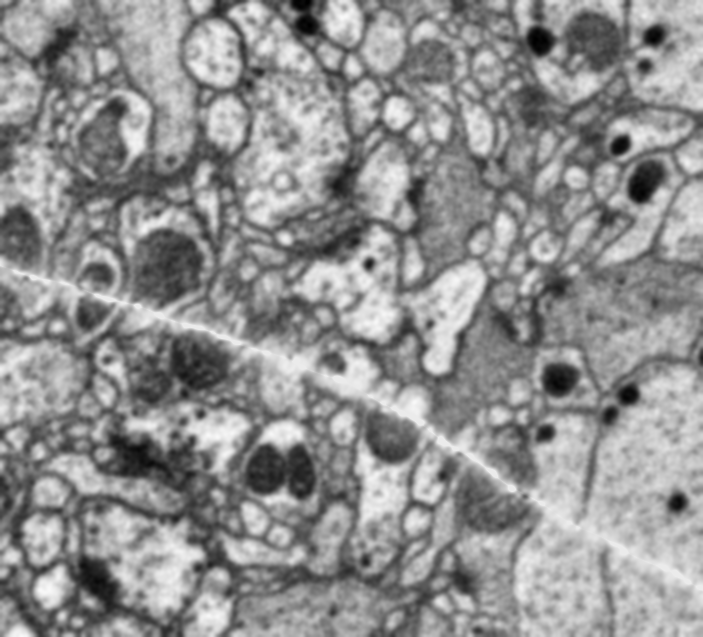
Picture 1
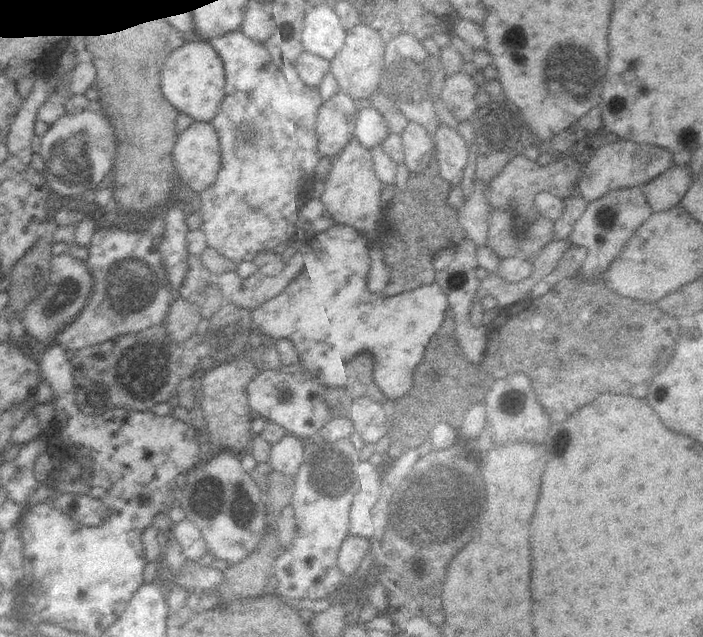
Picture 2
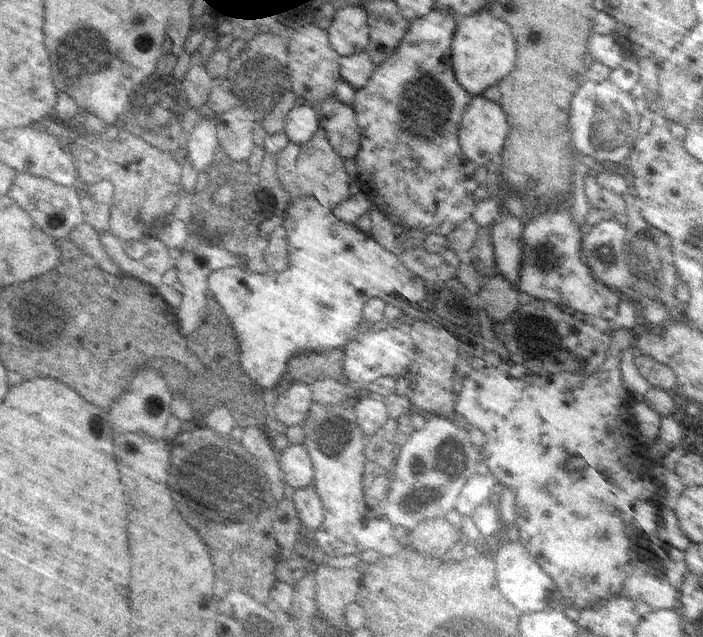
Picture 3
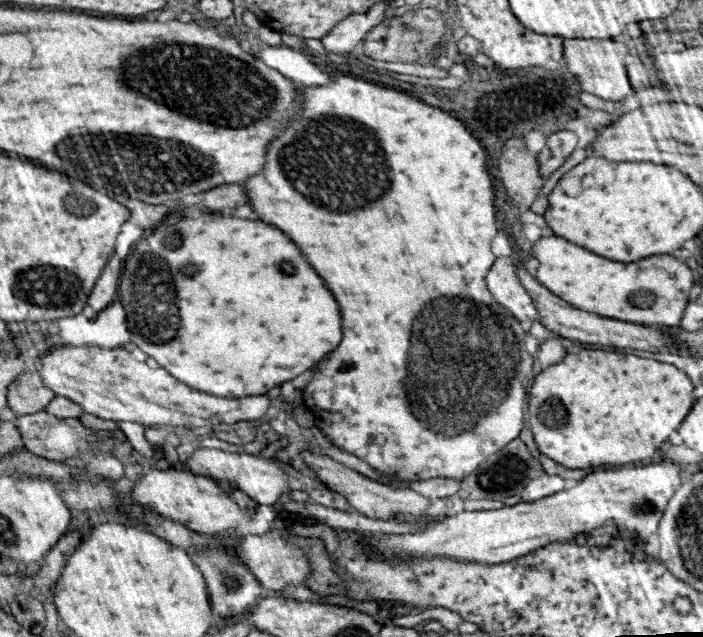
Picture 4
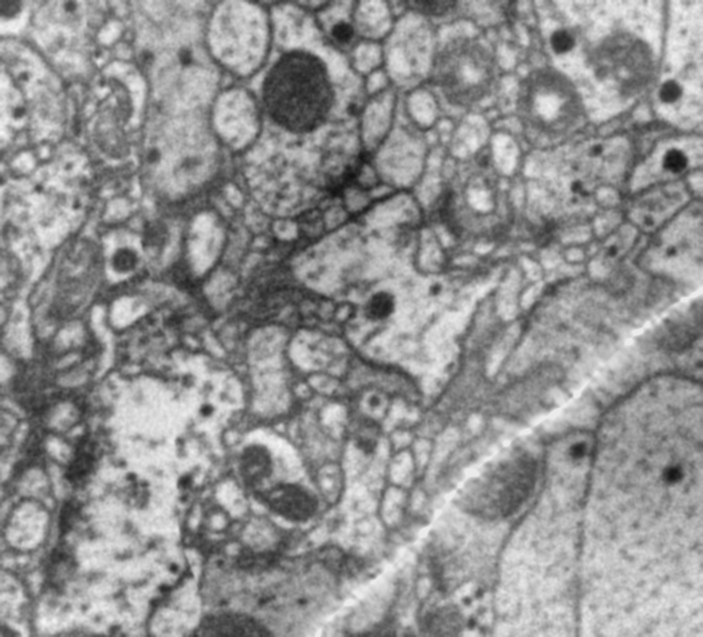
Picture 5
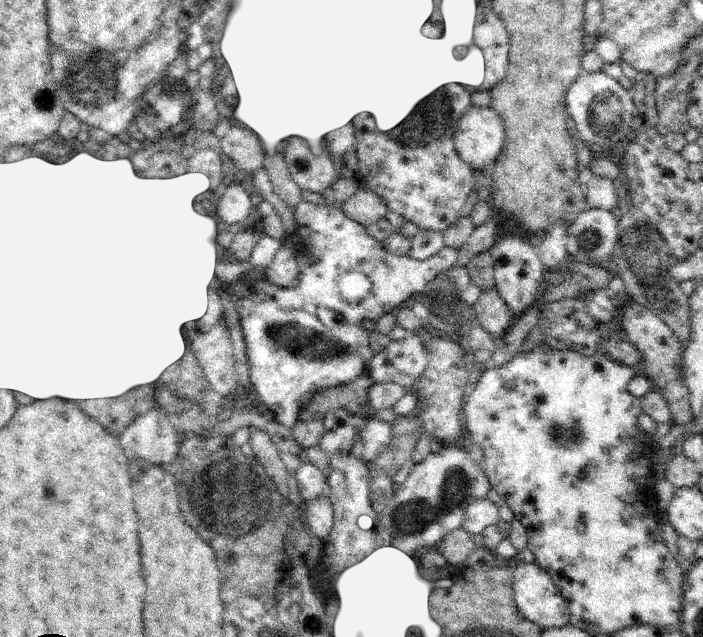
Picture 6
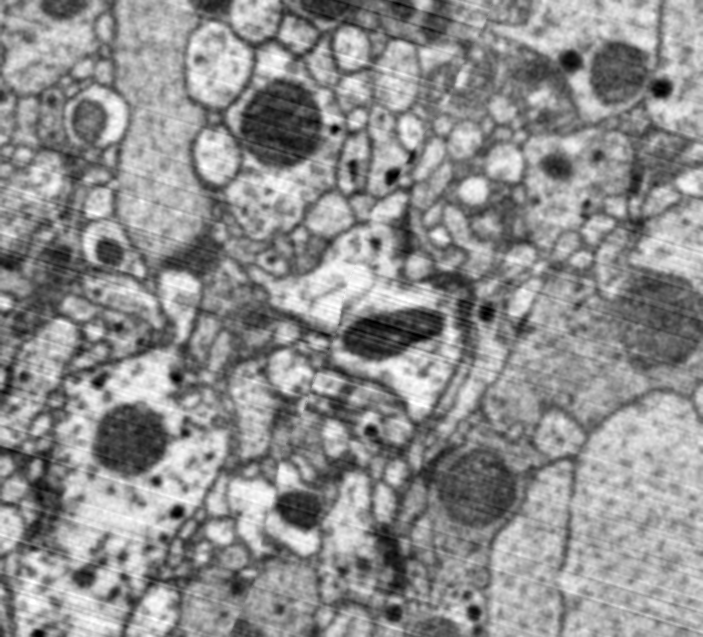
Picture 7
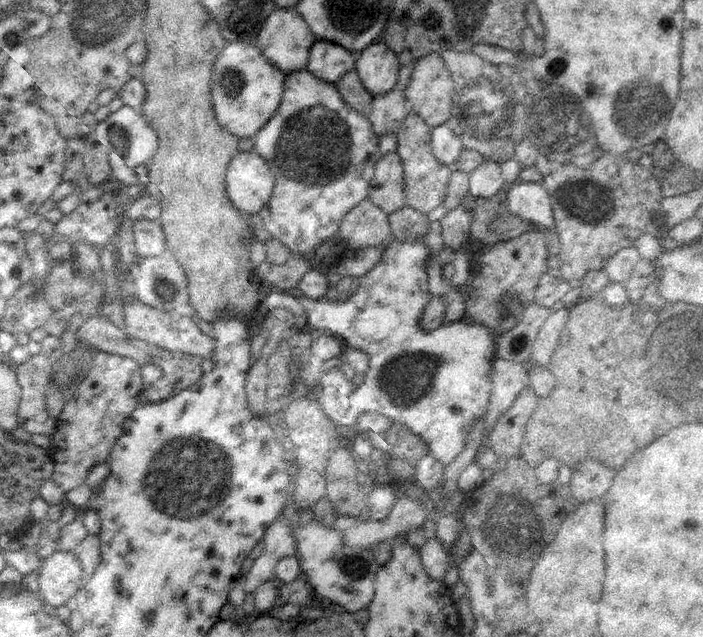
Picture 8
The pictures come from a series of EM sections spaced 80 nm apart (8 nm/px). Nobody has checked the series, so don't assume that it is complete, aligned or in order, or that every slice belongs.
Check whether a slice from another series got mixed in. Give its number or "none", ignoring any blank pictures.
4

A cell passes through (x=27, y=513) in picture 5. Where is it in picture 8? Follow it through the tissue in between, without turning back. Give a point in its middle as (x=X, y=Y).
(x=61, y=577)

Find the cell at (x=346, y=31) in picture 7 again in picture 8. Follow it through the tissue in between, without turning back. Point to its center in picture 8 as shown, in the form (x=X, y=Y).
(x=378, y=68)

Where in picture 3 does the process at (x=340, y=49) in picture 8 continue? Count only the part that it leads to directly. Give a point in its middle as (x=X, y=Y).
(x=412, y=1)

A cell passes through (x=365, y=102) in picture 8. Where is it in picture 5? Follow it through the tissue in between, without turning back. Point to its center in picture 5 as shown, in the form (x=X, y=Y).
(x=336, y=18)

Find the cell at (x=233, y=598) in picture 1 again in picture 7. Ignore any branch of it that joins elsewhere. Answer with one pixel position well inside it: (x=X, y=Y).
(x=152, y=621)

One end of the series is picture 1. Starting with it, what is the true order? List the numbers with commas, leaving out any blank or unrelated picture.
1, 2, 3, 5, 6, 7, 8

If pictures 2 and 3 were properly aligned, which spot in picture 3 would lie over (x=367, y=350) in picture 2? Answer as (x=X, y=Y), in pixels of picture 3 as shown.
(x=290, y=329)

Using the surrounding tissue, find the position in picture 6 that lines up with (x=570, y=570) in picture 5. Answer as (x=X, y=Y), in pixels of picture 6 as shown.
(x=148, y=588)

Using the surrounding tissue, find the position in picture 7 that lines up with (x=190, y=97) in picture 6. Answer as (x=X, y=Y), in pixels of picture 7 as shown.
(x=517, y=85)

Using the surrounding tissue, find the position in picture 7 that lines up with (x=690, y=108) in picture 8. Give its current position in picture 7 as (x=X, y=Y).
(x=668, y=80)

